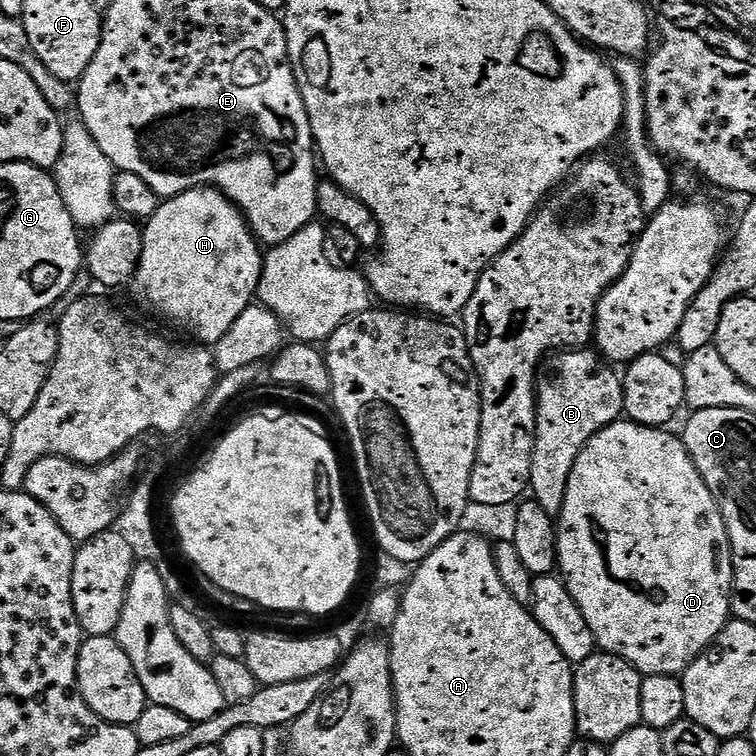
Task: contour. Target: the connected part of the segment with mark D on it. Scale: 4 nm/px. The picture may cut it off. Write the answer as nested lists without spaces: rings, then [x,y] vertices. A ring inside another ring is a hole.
[[[621,418],[616,423],[606,426],[578,454],[574,470],[570,470],[570,482],[566,486],[566,502],[562,506],[556,529],[556,558],[558,572],[567,584],[574,602],[582,610],[590,630],[594,630],[597,645],[603,651],[614,654],[630,666],[640,671],[641,677],[654,674],[680,676],[699,658],[708,647],[716,641],[716,636],[723,630],[730,619],[732,611],[732,551],[728,541],[726,522],[720,508],[712,497],[712,491],[706,486],[702,474],[694,466],[686,450],[683,439],[663,427],[636,424],[629,418]]]

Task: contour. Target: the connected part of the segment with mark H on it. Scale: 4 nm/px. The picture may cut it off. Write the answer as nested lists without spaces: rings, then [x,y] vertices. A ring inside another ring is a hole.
[[[191,188],[165,199],[159,210],[143,225],[142,258],[136,267],[134,284],[160,312],[185,324],[204,346],[214,346],[238,322],[242,310],[253,307],[260,276],[264,273],[262,245],[248,226],[248,219],[216,188]]]

